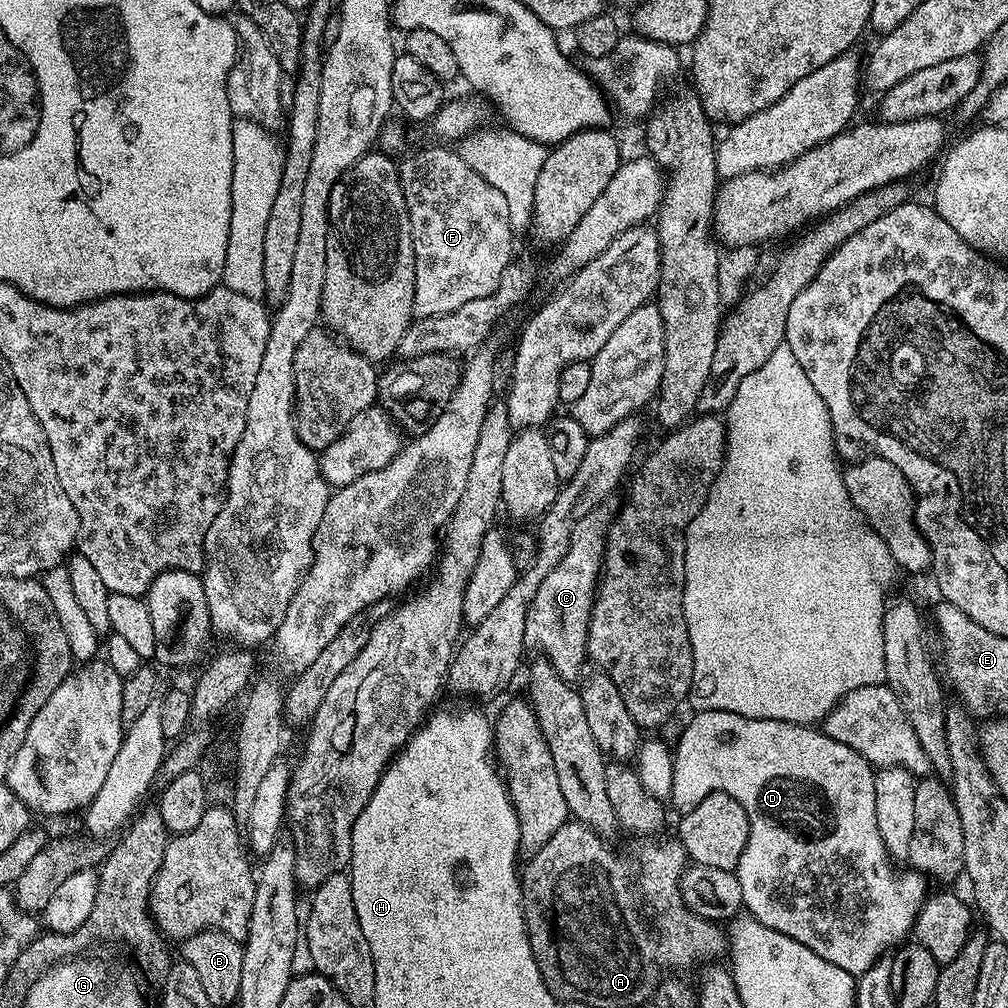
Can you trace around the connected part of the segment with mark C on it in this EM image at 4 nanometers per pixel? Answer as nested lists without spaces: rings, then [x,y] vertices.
[[[605,502],[590,510],[573,528],[570,546],[558,566],[550,571],[538,587],[526,614],[525,642],[529,649],[537,648],[539,655],[558,670],[562,679],[572,682],[581,675],[588,655],[588,626],[596,585],[604,567],[604,541],[608,527],[618,511],[617,505]]]

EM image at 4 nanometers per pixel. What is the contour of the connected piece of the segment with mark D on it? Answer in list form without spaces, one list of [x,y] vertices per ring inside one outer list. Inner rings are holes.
[[[722,710],[696,712],[693,720],[679,733],[674,744],[672,765],[674,766],[674,786],[670,804],[677,808],[677,813],[683,814],[694,810],[706,794],[725,792],[730,794],[746,810],[750,822],[750,834],[746,842],[746,850],[742,850],[742,858],[738,858],[735,868],[738,886],[742,886],[742,898],[747,915],[754,917],[762,926],[770,926],[770,930],[778,930],[778,934],[786,934],[794,938],[794,942],[802,942],[802,946],[810,946],[818,958],[826,958],[826,962],[834,962],[834,966],[842,966],[854,977],[859,977],[889,950],[895,949],[905,939],[904,936],[913,931],[916,913],[922,903],[920,896],[921,873],[915,870],[895,872],[894,861],[889,856],[882,842],[882,834],[878,834],[878,814],[874,810],[874,790],[876,789],[876,772],[862,754],[850,750],[850,746],[842,746],[842,742],[834,742],[816,726],[803,724],[787,724],[781,720],[755,720],[742,714],[730,714]]]

